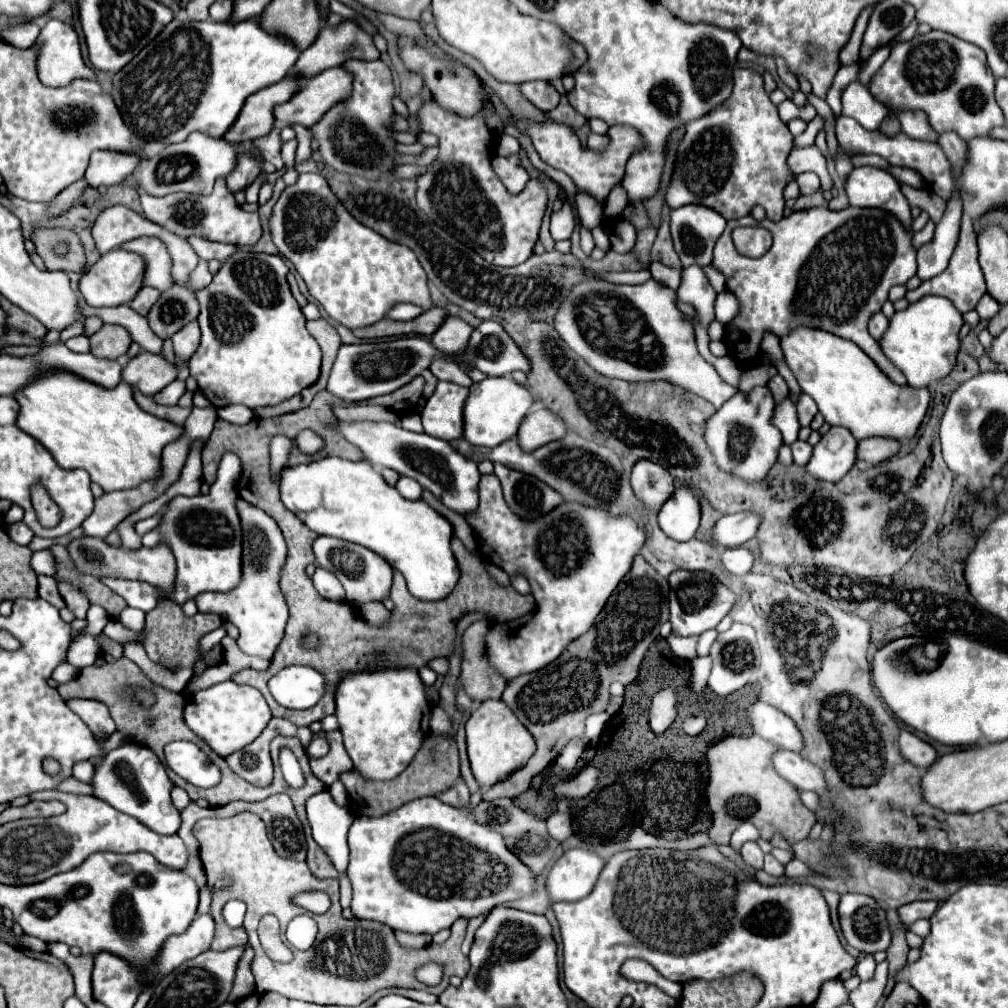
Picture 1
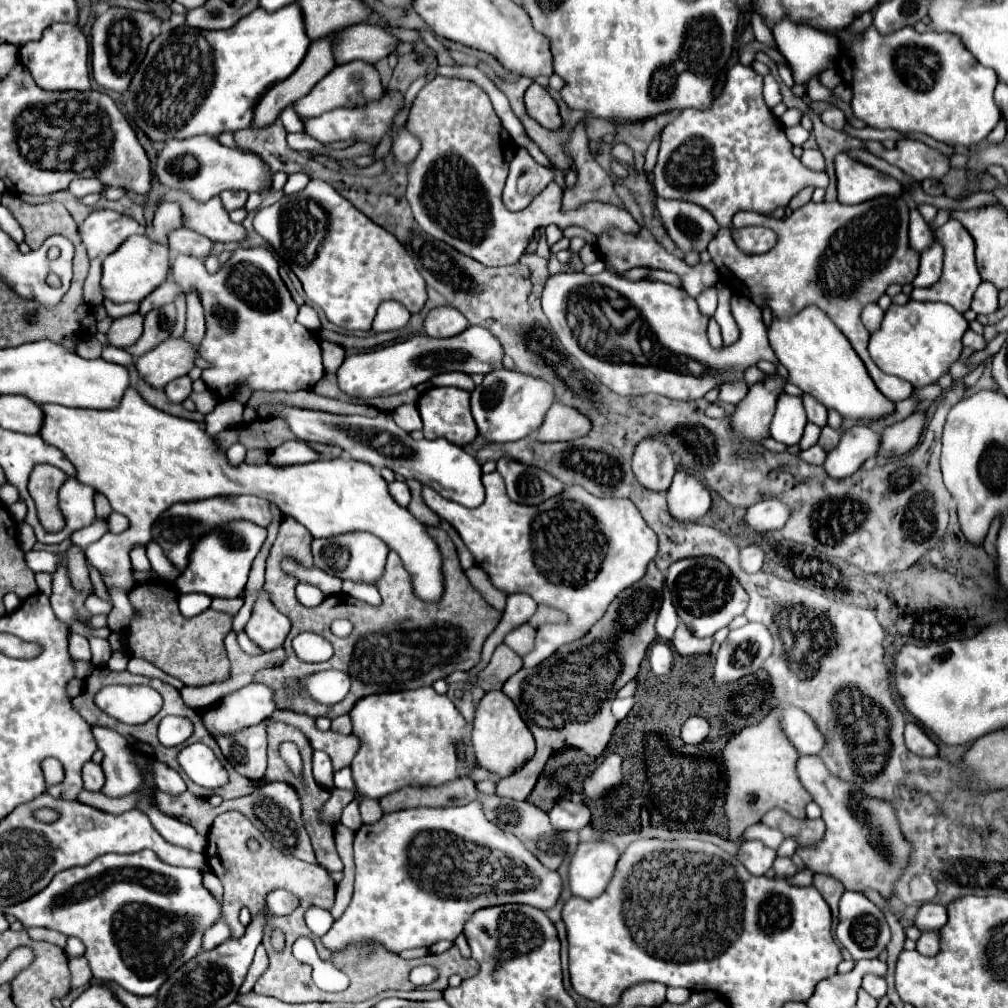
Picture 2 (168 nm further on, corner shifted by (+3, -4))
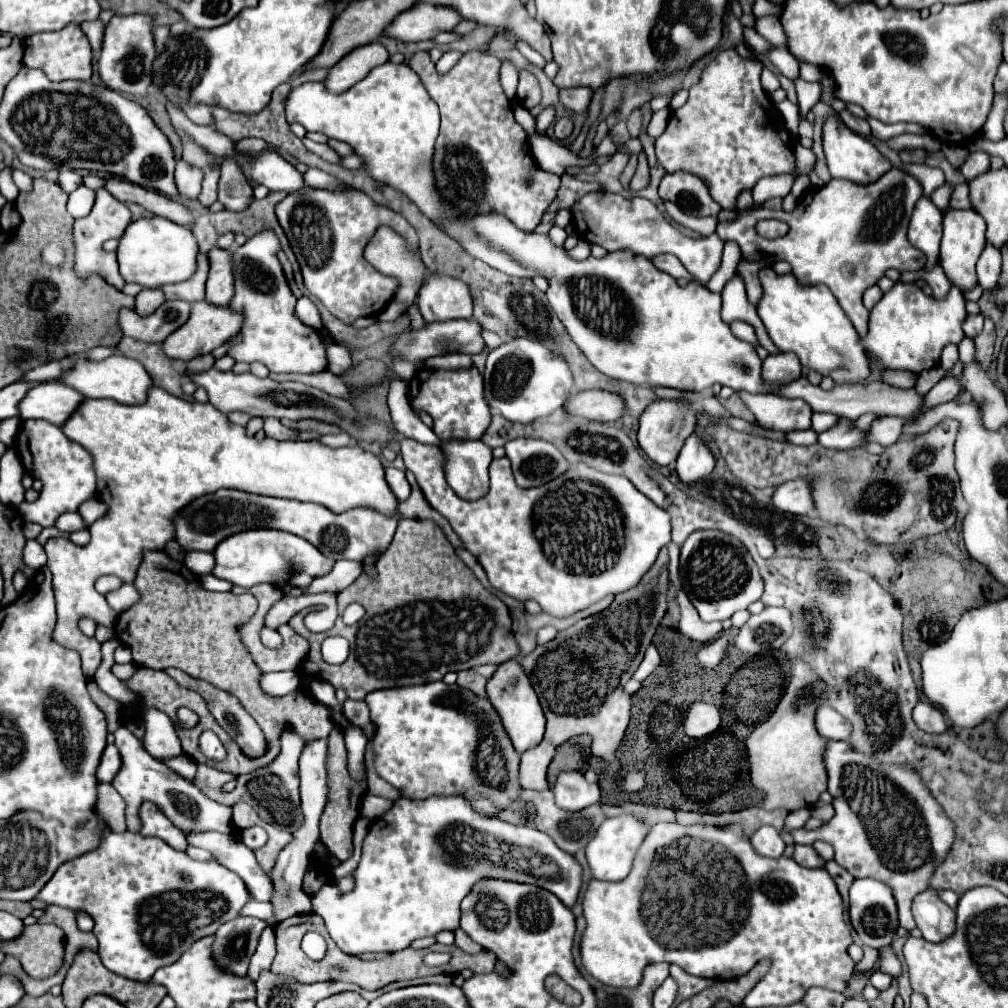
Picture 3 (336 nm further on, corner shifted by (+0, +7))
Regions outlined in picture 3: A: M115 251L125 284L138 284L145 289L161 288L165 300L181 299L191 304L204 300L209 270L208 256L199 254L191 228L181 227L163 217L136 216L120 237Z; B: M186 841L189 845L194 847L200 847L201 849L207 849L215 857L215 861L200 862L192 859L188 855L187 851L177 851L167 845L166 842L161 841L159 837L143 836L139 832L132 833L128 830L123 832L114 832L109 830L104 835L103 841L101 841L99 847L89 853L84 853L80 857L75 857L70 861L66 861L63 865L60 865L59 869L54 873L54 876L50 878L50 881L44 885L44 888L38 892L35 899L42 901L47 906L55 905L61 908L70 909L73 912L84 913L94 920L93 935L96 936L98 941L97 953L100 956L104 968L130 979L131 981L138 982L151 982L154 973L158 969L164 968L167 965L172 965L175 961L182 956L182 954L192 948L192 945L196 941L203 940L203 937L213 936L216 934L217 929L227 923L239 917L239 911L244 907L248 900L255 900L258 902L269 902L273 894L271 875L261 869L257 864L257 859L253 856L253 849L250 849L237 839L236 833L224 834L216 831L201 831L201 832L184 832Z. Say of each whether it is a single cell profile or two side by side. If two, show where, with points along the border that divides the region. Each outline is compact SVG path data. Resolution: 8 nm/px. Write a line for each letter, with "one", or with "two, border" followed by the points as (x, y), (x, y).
A: two, border (199, 254), (196, 257), (195, 268), (188, 278), (179, 282), (170, 282), (160, 287)
B: two, border (215, 861), (231, 870), (241, 880), (251, 899)

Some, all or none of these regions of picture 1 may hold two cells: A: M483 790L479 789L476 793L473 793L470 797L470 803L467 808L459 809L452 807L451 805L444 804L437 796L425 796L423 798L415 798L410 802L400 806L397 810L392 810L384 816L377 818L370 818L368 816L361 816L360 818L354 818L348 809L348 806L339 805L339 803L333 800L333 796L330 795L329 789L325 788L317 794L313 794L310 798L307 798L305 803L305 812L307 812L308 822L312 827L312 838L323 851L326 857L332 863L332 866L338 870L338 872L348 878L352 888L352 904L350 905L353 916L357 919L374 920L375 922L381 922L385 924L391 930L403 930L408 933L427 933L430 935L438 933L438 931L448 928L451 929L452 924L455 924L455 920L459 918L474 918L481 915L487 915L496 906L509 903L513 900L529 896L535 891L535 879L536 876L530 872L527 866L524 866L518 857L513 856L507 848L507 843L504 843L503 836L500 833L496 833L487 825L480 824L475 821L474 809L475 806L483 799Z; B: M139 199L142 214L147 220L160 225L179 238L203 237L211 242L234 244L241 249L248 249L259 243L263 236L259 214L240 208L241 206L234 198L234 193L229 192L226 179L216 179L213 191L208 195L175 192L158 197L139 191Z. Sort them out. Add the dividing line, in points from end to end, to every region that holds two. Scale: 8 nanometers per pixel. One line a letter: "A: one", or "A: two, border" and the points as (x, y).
A: two, border (354, 818), (349, 825), (346, 835), (348, 863), (345, 867), (345, 873)
B: one

